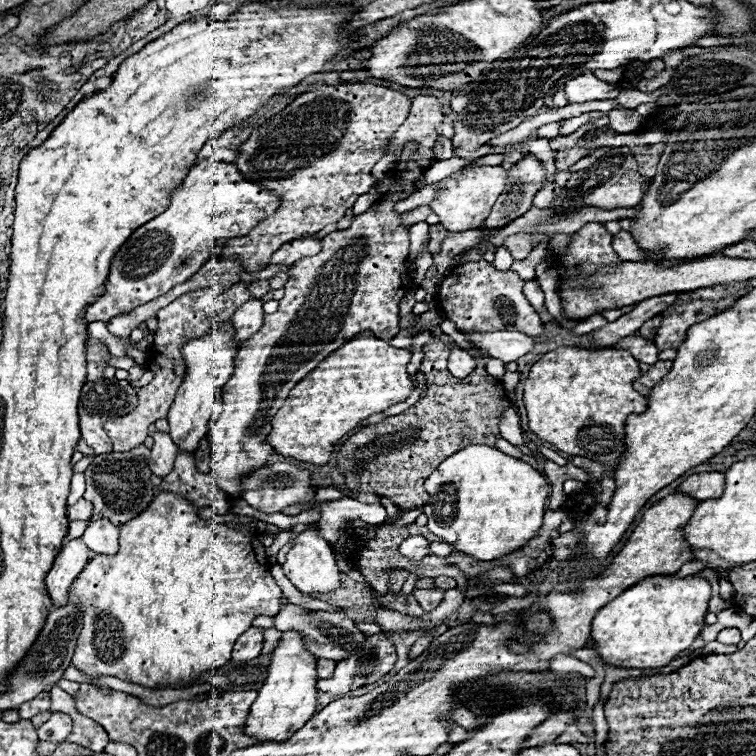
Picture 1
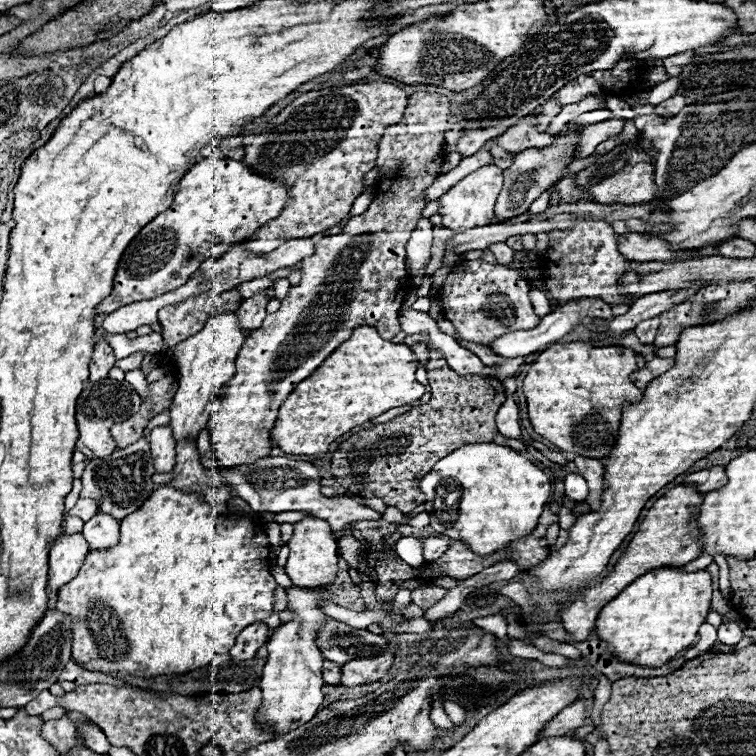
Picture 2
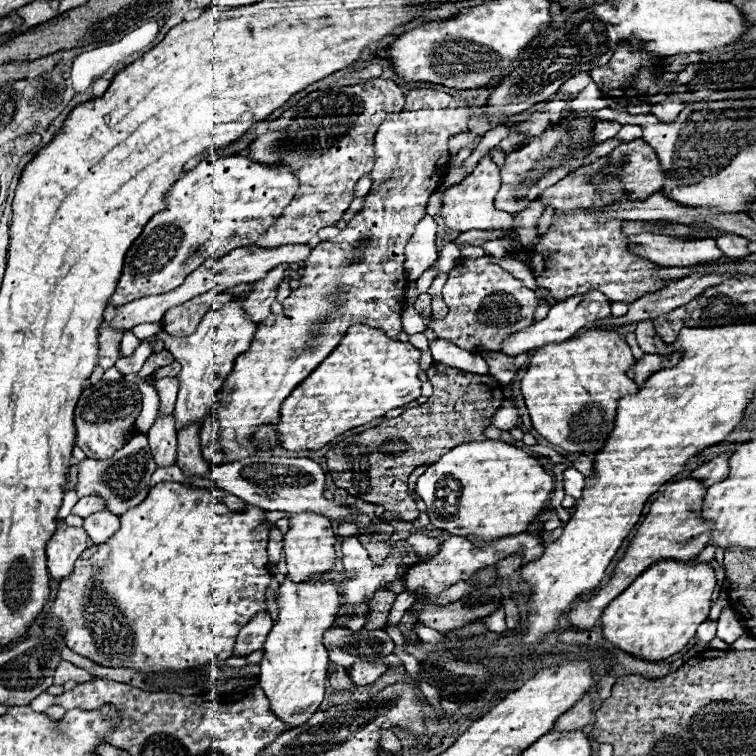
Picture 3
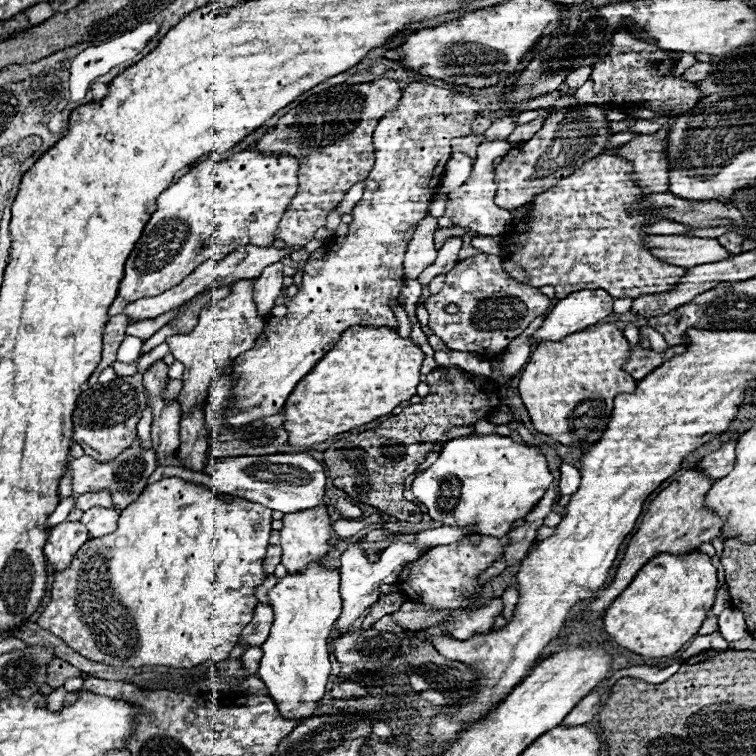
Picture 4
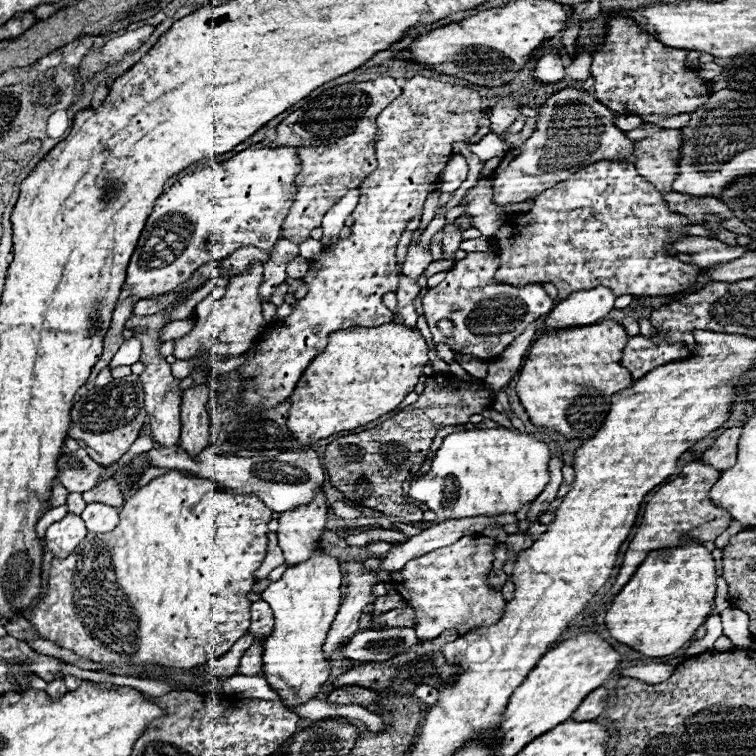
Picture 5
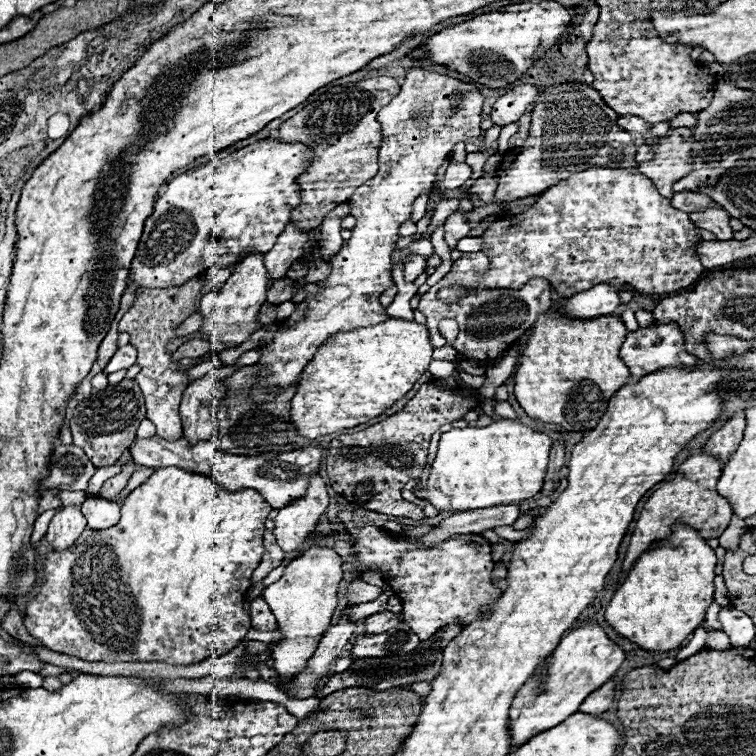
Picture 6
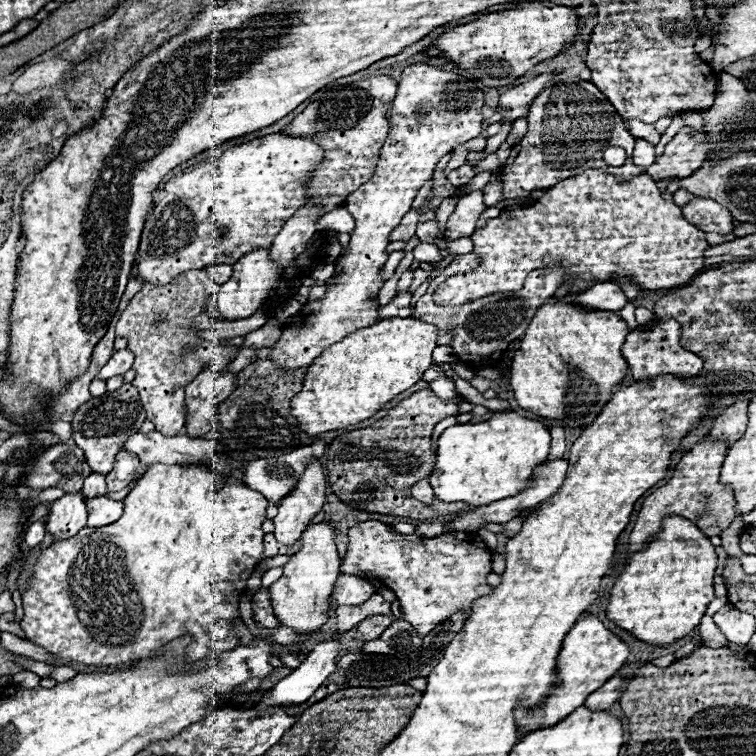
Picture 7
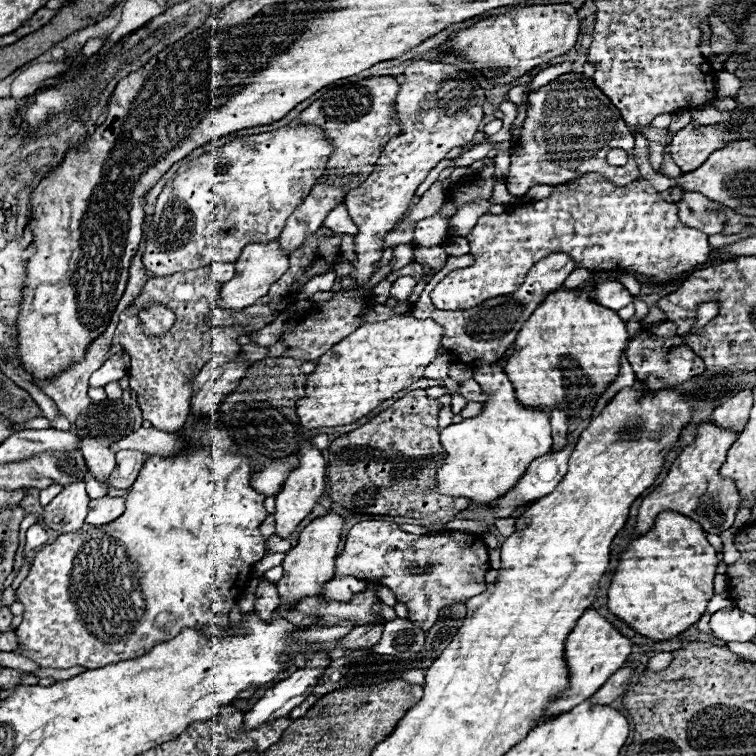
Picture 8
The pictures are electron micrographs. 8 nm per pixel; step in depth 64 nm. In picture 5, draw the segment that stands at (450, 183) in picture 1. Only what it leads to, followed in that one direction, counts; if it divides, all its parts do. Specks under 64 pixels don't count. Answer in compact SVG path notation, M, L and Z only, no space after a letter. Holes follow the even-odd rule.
M488 132L478 144L472 144L470 150L480 158L482 164L486 164L492 158L502 158L508 152L508 144L500 140L496 134ZM486 176L478 178L460 204L466 204L464 216L470 216L472 228L480 230L484 236L494 236L508 220L508 214L492 202L492 182Z

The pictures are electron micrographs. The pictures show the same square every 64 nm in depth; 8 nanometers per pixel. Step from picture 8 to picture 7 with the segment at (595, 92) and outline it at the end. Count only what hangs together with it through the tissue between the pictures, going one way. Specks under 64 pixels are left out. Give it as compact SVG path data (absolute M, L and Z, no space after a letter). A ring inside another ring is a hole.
M568 76L568 80L556 82L544 88L528 110L528 132L524 140L514 148L516 154L510 154L510 162L500 170L502 196L520 198L528 196L534 190L548 190L550 186L582 174L588 168L602 168L620 180L634 178L642 174L632 162L634 138L624 128L620 114L606 102L604 94L586 80L578 76ZM610 146L620 146L626 150L624 166L606 166L602 154Z

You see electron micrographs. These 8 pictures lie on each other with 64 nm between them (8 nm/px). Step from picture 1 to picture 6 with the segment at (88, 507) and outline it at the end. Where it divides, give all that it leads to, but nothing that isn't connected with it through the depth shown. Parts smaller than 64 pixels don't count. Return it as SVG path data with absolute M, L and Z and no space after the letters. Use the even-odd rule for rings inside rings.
M128 462L118 476L114 476L114 478L110 478L110 480L106 480L106 482L102 484L98 496L104 498L104 500L116 502L116 500L118 500L118 494L124 490L124 486L128 484L128 480L130 480L130 476L132 476L134 470L136 470L136 464L134 464L134 462Z

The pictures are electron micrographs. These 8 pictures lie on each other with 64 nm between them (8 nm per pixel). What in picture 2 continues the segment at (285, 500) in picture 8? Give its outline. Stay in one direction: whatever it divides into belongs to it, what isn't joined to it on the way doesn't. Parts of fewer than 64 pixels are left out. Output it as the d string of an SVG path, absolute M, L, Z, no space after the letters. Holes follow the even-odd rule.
M306 516L302 522L294 524L294 534L286 544L290 548L288 562L284 566L286 574L290 576L292 584L298 588L330 588L336 582L338 572L338 554L336 554L336 540L330 536L330 526L320 518Z

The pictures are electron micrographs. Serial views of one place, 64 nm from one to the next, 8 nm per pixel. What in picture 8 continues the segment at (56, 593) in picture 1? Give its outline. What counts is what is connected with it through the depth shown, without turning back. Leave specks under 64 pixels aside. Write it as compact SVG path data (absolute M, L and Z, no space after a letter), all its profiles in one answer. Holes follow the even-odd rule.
M74 482L66 486L42 512L42 522L58 534L72 534L84 526L88 508L86 482Z

